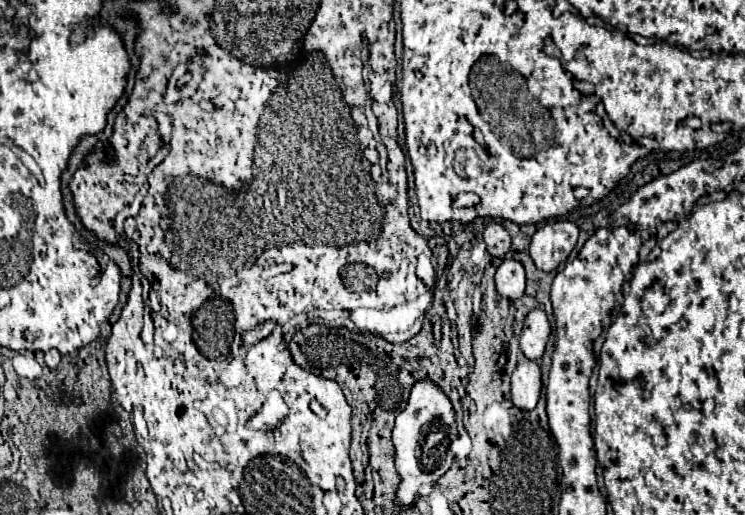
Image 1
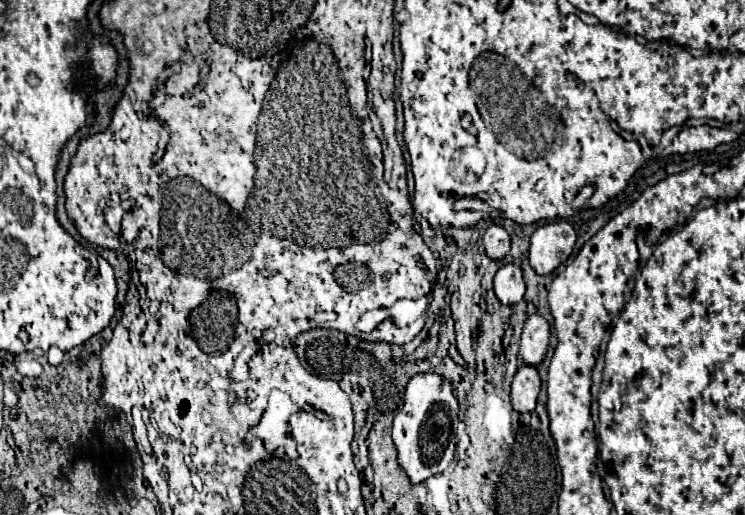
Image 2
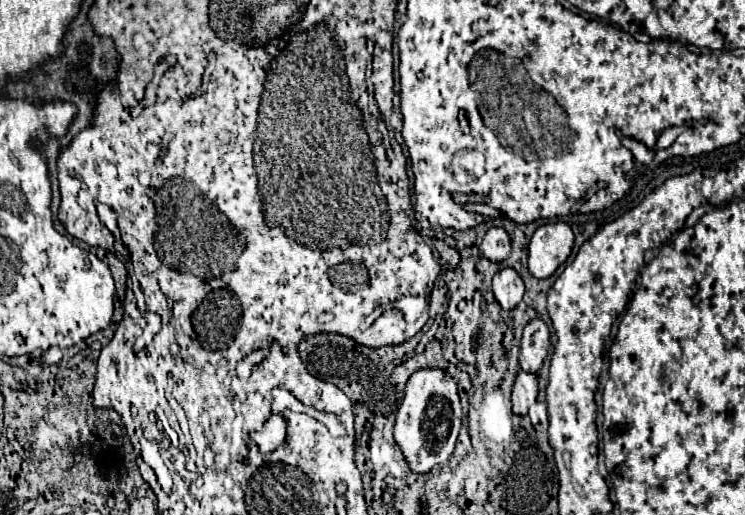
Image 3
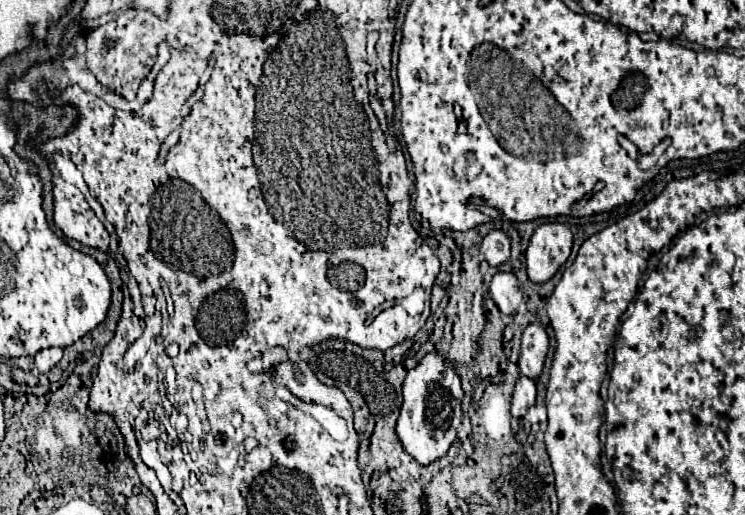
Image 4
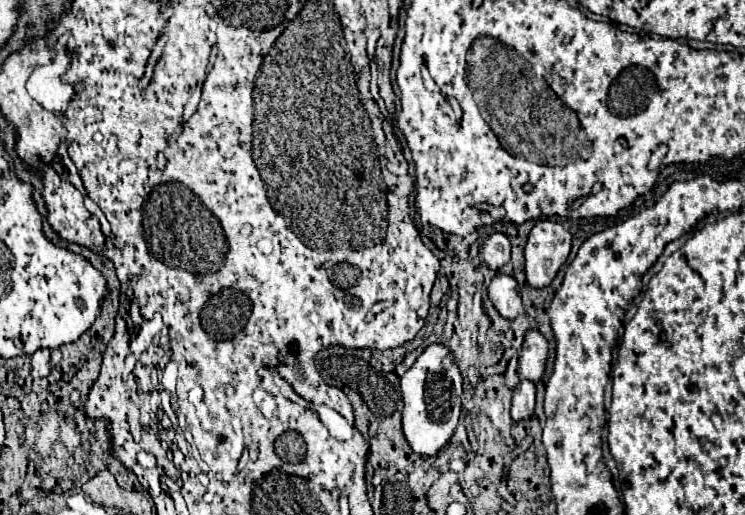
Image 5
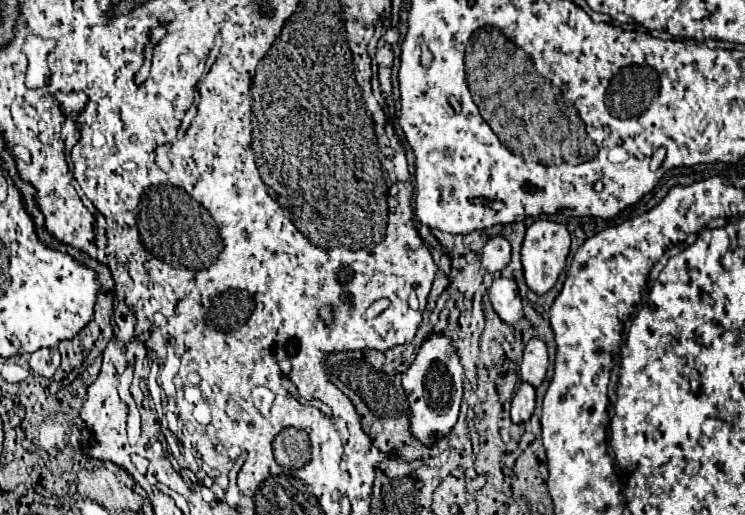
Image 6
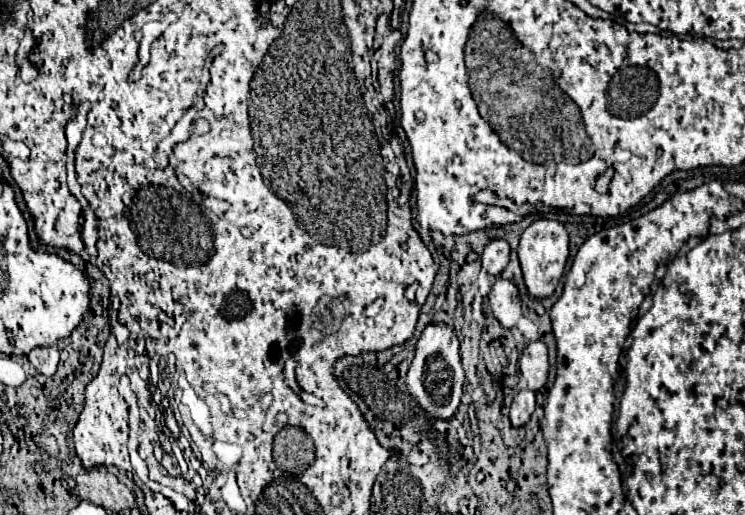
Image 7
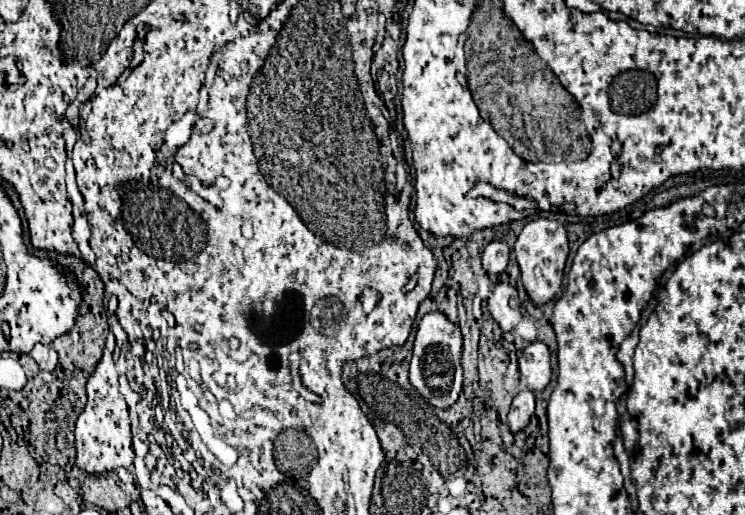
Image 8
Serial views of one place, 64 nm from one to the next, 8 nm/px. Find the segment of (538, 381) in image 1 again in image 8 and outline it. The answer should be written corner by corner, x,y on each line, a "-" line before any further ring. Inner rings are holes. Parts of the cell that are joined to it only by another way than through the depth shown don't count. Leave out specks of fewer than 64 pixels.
530,390
516,394
512,400
512,406
510,406
510,412
508,412
510,432
522,430
530,422
532,414
534,414
534,394

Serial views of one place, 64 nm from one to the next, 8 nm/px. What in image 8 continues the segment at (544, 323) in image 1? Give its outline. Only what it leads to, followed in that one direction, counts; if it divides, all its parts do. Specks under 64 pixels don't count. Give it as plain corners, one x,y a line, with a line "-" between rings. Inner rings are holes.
544,342
528,344
518,360
518,366
528,390
540,392
550,384
550,376
552,376
550,352

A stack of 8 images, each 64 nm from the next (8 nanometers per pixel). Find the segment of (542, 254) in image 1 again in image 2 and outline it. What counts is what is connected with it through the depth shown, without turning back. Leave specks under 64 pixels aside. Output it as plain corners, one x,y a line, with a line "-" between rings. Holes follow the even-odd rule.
566,220
540,226
530,238
530,264
538,274
550,274
568,260
576,242
576,230

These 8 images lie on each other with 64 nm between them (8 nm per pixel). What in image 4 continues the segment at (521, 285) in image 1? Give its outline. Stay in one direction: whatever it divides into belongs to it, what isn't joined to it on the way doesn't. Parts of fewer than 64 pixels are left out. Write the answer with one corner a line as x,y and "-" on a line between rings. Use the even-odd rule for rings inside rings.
498,272
490,284
490,298
496,302
500,312
516,314
522,302
522,286
514,272

